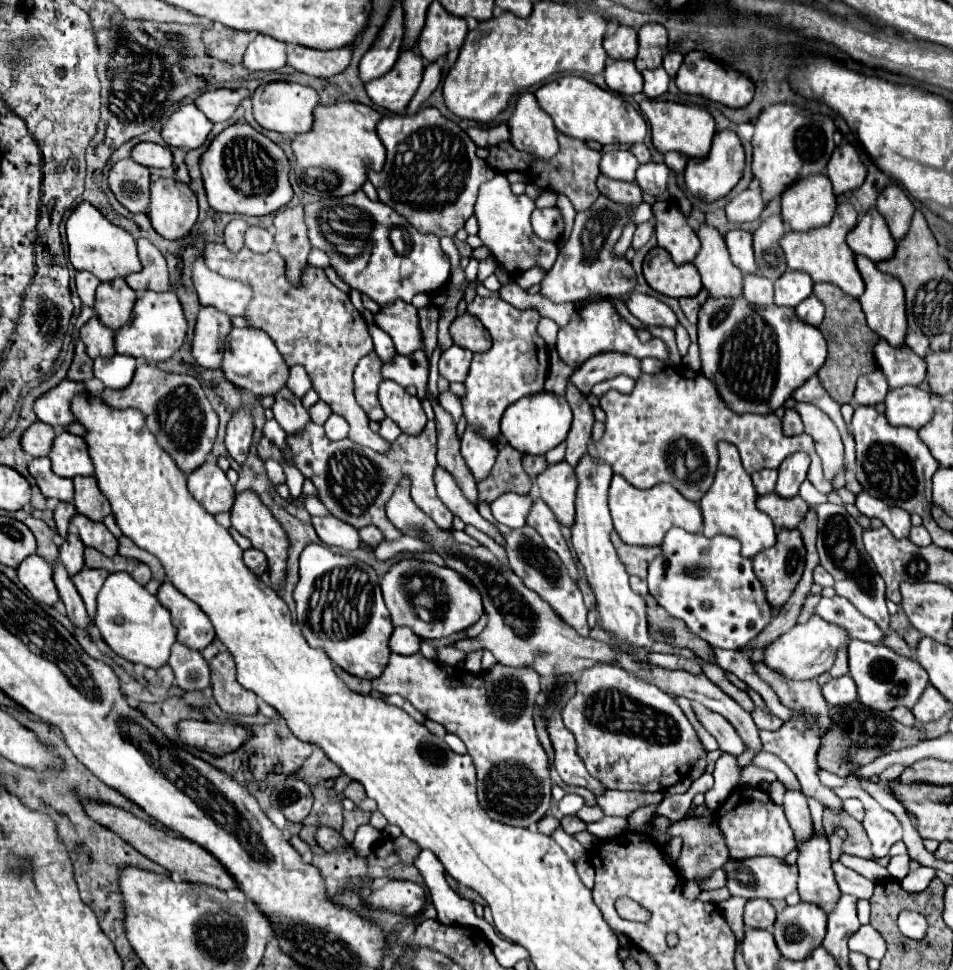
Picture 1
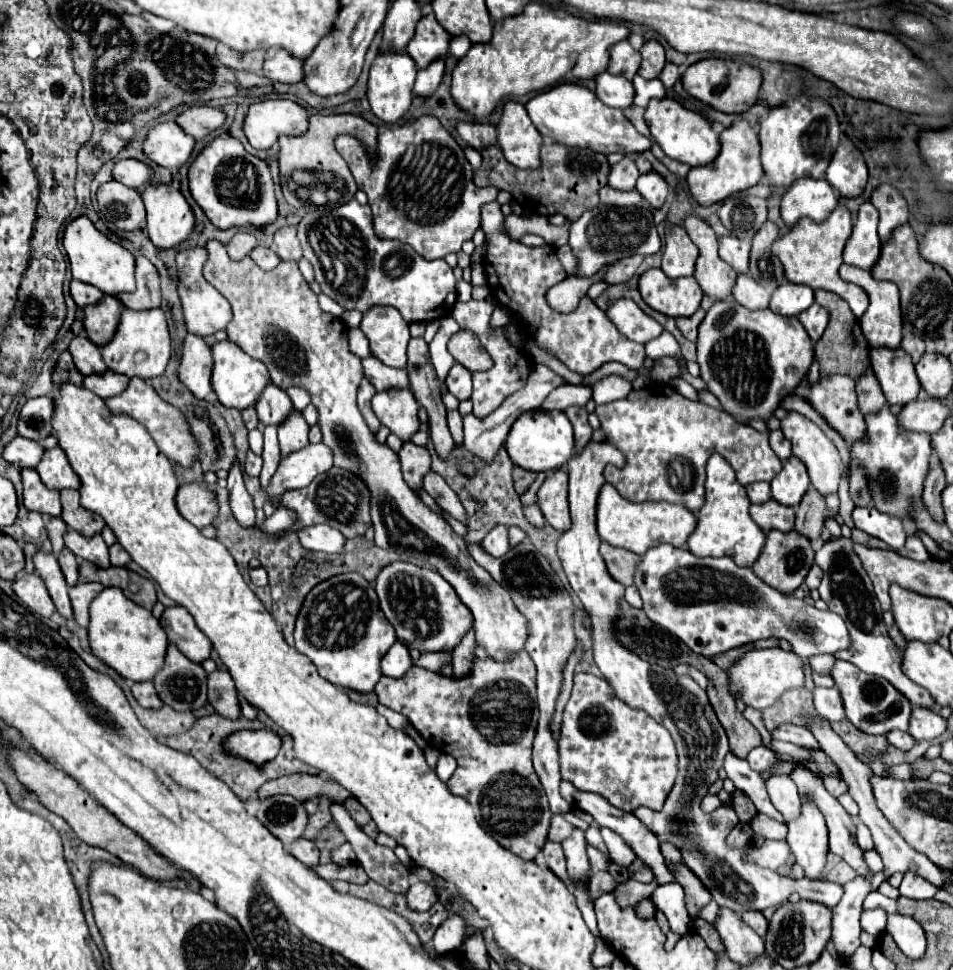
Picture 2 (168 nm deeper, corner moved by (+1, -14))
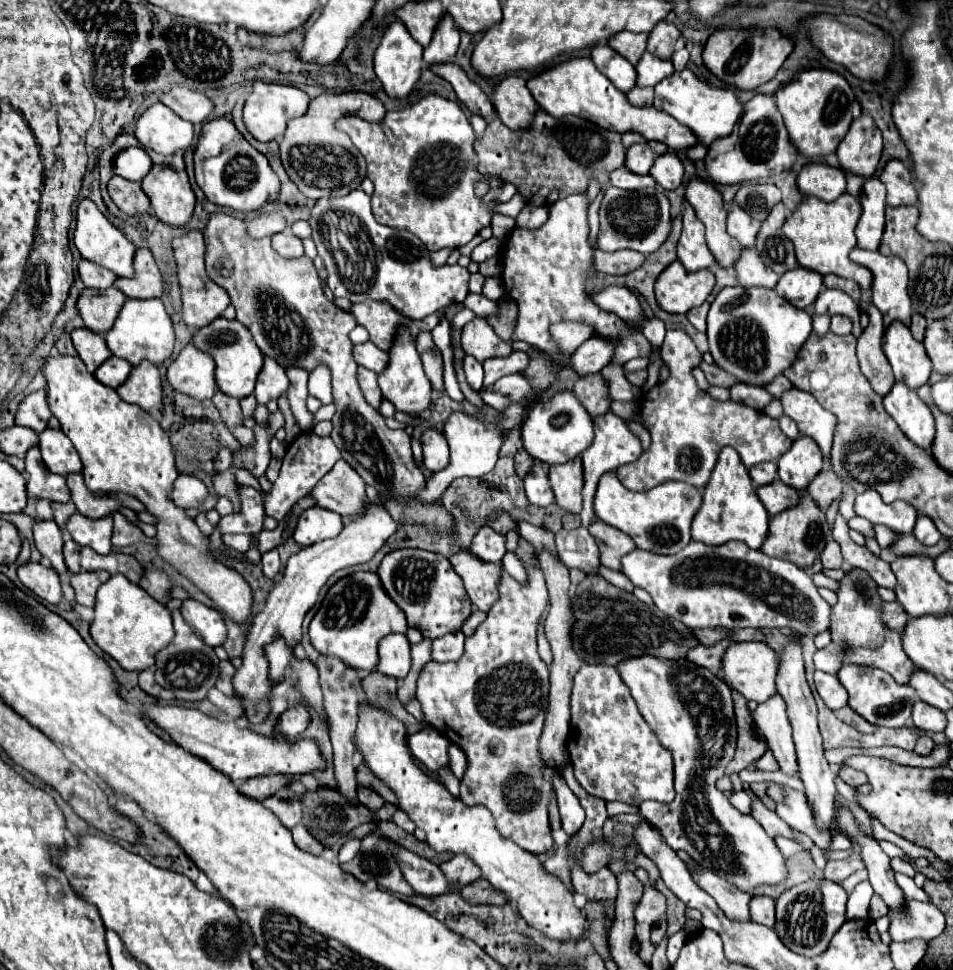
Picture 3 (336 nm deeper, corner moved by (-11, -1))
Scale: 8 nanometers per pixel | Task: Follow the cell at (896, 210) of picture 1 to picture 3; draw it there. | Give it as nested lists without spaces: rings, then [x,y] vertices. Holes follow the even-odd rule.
[[[899,159],[887,161],[879,179],[887,187],[887,205],[889,207],[917,203],[917,191],[913,187],[913,177],[911,177],[911,171],[903,165],[903,161]]]

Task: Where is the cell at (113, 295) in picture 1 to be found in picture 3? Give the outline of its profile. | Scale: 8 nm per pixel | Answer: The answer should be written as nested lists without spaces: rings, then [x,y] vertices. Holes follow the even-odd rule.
[[[109,287],[105,291],[85,289],[77,299],[77,311],[87,329],[103,335],[113,327],[125,299],[127,297],[117,291],[117,287]]]

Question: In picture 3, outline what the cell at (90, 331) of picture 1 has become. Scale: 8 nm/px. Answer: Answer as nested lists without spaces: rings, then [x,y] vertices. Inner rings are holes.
[[[85,327],[83,329],[73,329],[71,339],[73,339],[73,345],[75,345],[75,349],[77,349],[79,357],[83,359],[89,373],[93,373],[105,359],[111,357],[103,337],[85,329]]]

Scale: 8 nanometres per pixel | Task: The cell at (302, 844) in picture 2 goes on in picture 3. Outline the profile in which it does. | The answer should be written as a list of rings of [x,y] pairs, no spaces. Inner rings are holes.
[[[295,825],[293,829],[293,843],[303,849],[305,853],[311,853],[311,855],[321,855],[325,849],[321,849],[321,845],[317,845],[317,841],[313,841],[313,837],[309,835],[309,831],[303,827],[303,825]]]

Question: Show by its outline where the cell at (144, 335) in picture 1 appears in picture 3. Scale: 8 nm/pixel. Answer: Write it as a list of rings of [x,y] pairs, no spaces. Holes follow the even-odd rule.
[[[127,299],[113,327],[105,333],[105,343],[115,357],[127,359],[131,365],[137,365],[143,359],[157,365],[169,359],[175,345],[175,333],[161,299]]]

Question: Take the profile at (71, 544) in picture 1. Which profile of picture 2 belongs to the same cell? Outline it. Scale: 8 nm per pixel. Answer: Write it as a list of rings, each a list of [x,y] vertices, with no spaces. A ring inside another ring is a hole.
[[[63,548],[61,552],[59,552],[59,564],[61,564],[61,570],[63,570],[63,574],[65,574],[65,580],[67,580],[67,586],[75,586],[77,582],[79,582],[79,562],[77,562],[77,558],[67,550],[67,548]]]

